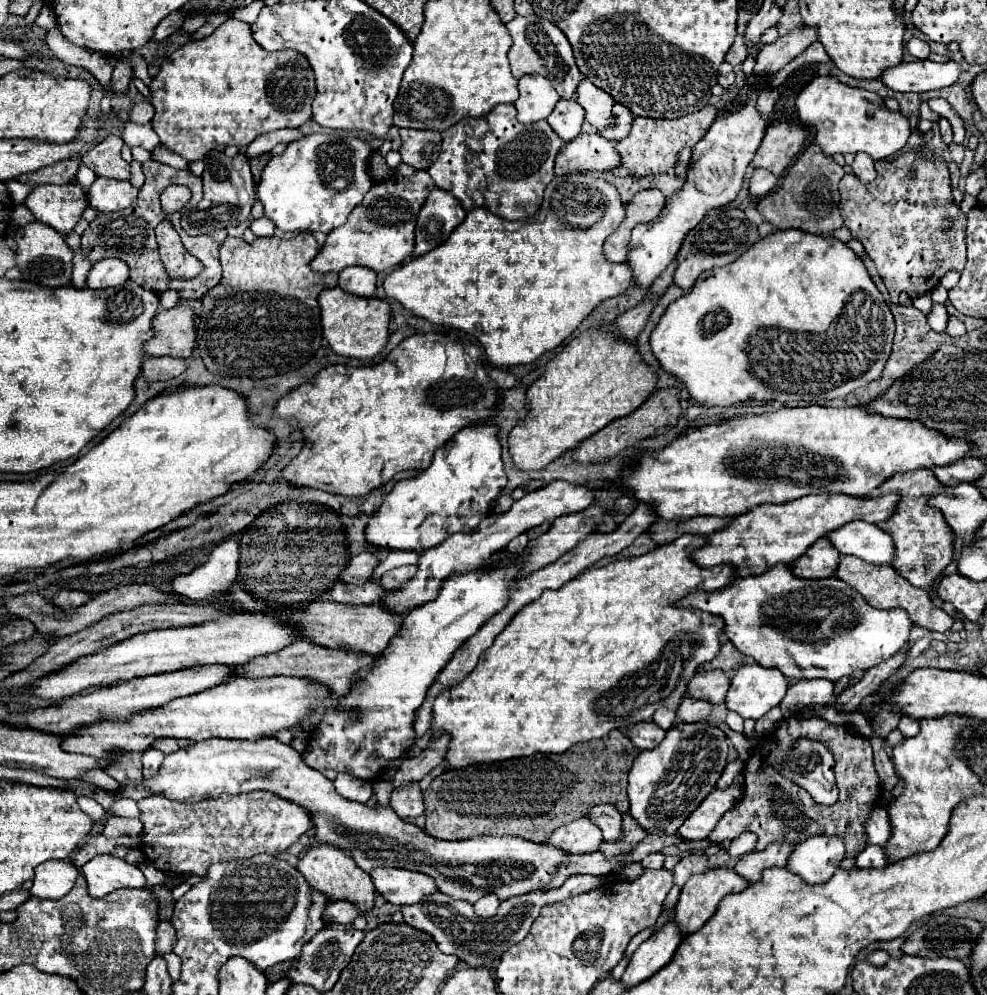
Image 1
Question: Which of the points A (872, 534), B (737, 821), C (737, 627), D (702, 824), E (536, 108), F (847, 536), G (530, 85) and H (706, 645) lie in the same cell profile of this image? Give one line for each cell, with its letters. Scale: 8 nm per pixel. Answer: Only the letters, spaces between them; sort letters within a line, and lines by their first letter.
A F
B
C
D
E G
H

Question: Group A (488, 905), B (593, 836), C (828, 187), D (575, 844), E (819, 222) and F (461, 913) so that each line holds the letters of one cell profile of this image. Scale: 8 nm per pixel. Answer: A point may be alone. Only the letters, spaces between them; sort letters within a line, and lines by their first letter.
A
B D
C E
F

